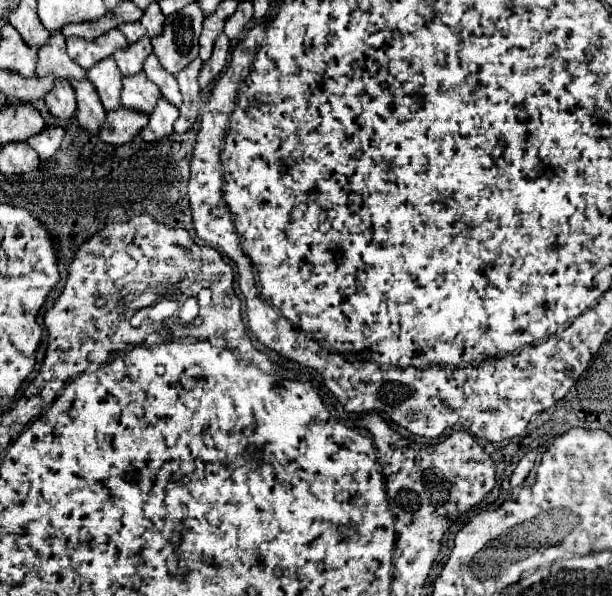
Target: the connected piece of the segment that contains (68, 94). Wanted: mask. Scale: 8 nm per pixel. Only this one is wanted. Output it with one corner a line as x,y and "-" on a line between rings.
56,81
52,93
46,97
46,105
56,119
68,121
76,113
76,95
68,81

